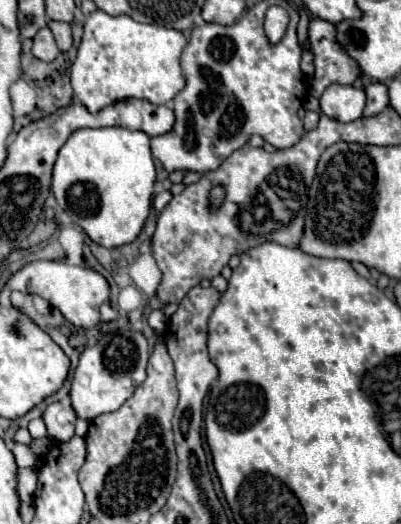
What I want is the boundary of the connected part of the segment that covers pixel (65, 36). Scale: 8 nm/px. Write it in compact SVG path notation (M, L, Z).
M49 20L47 26L49 26L49 30L53 32L59 50L61 50L61 52L67 52L67 50L71 48L71 44L73 44L73 40L71 40L71 24Z

